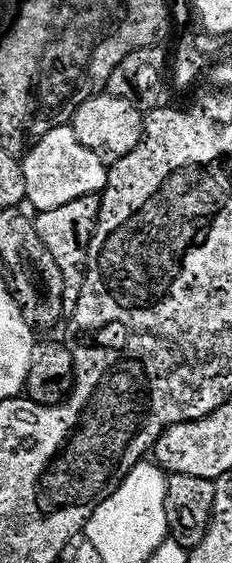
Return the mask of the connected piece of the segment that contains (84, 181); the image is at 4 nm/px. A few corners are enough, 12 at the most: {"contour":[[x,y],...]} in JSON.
{"contour":[[71,125],[24,156],[36,212],[102,194],[108,166]]}

